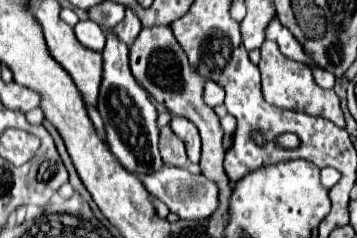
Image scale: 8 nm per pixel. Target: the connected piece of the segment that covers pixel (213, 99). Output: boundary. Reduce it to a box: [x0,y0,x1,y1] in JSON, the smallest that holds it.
[205,80,225,108]

